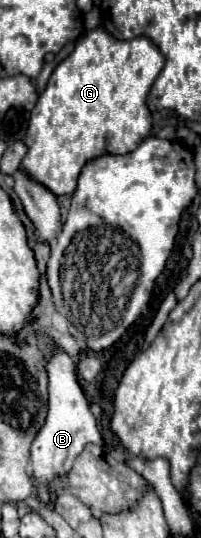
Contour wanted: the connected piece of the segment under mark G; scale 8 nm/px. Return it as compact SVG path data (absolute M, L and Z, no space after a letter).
M103 28L85 32L79 38L75 50L57 64L47 82L47 88L39 94L39 102L31 112L31 122L25 138L29 150L21 164L23 170L27 170L31 178L39 178L39 182L43 182L57 196L73 194L77 186L77 176L87 158L95 158L95 154L105 154L107 150L119 150L119 154L135 150L139 138L145 138L151 132L153 118L147 108L147 96L163 66L165 56L147 36L117 40Z

